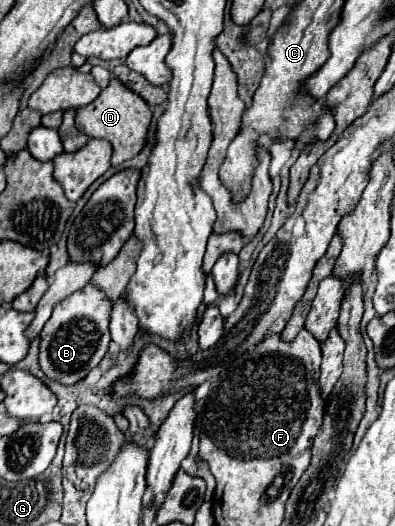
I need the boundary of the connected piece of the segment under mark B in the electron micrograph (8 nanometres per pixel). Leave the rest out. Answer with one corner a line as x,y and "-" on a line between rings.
87,284
85,288
73,292
63,302
53,308
53,316
41,330
39,344
39,364
47,378
57,380
61,384
77,384
93,370
101,358
107,354
111,336
109,336
109,314
111,304
105,294

